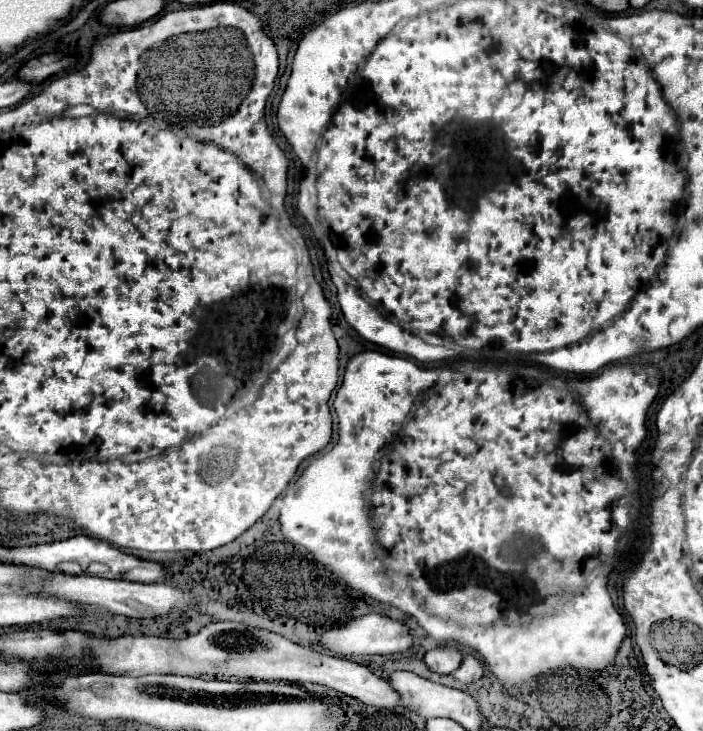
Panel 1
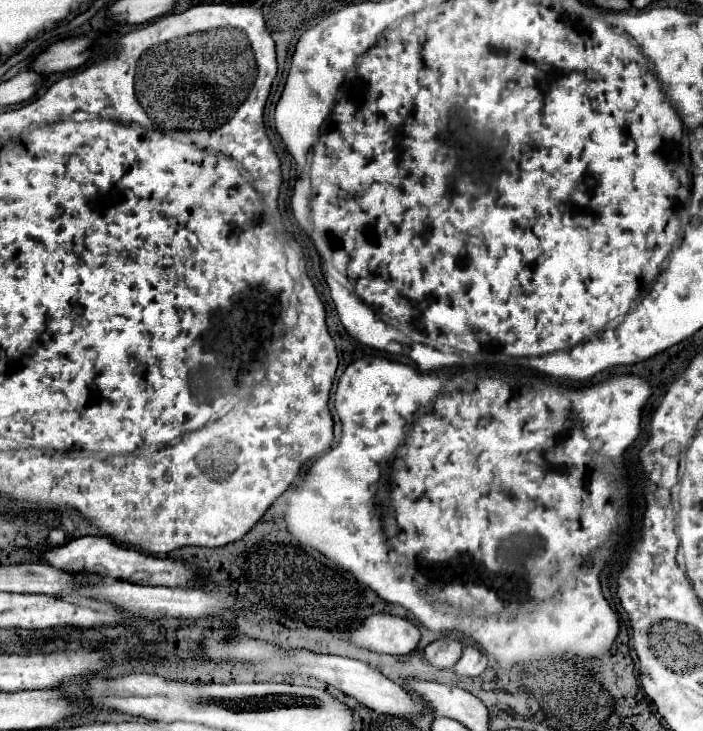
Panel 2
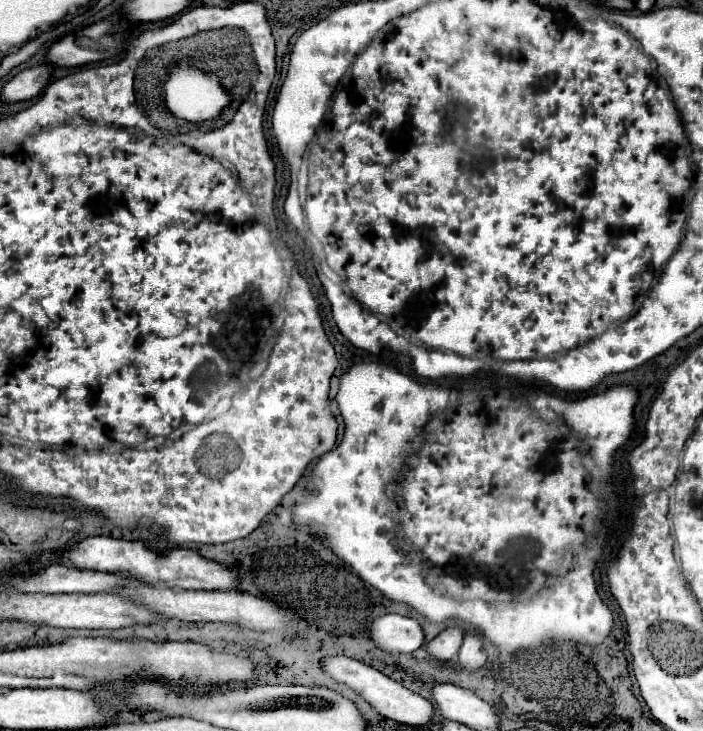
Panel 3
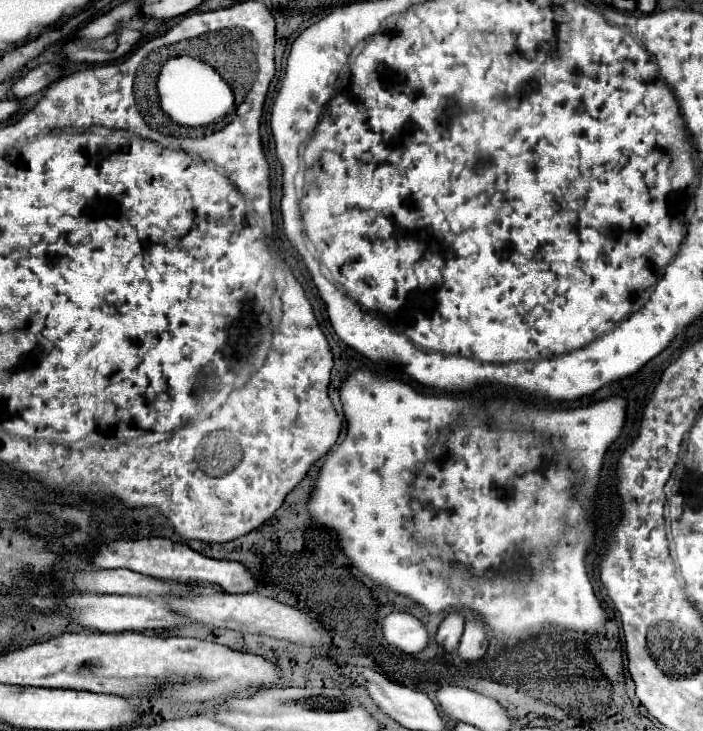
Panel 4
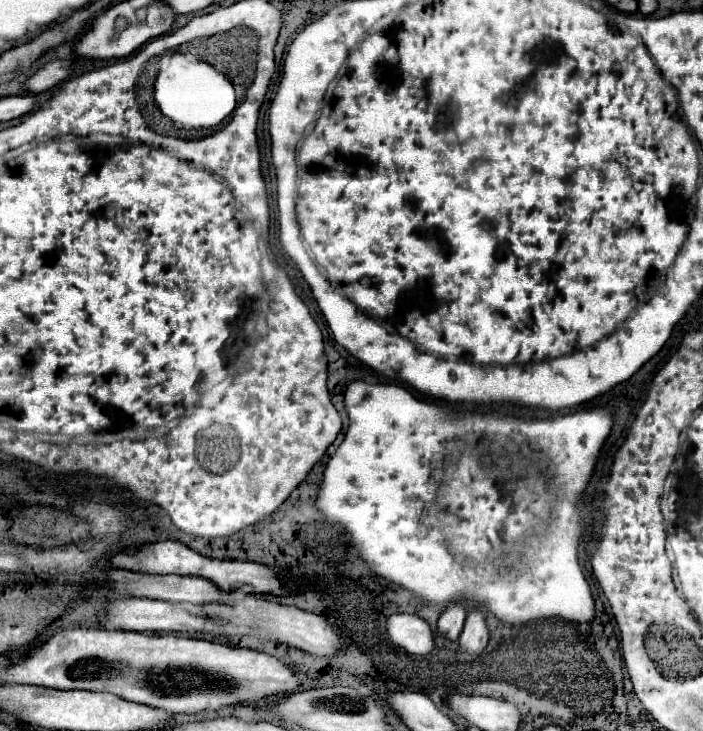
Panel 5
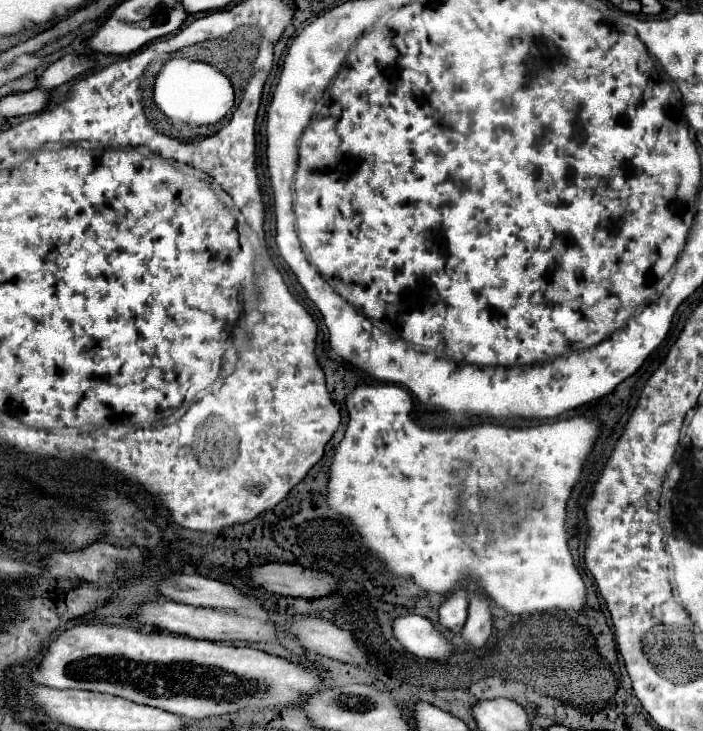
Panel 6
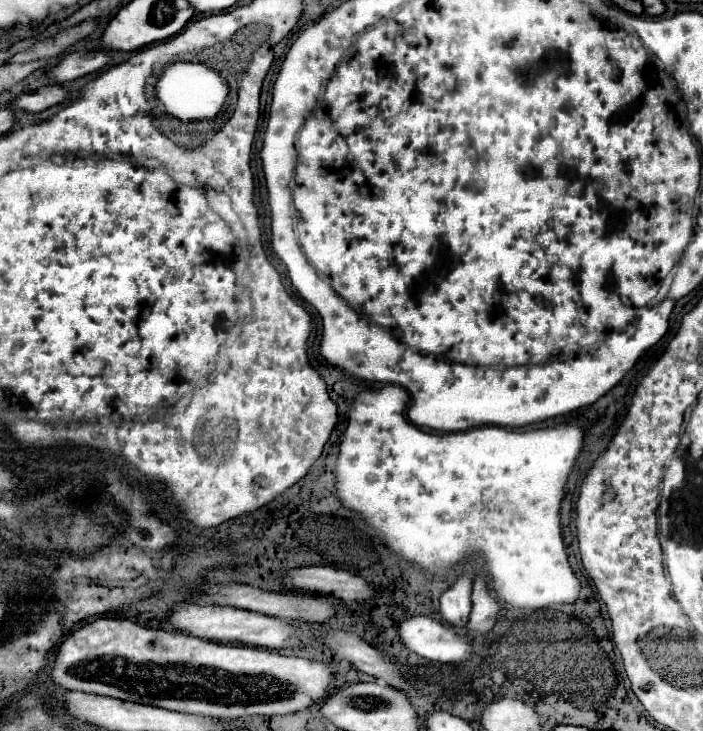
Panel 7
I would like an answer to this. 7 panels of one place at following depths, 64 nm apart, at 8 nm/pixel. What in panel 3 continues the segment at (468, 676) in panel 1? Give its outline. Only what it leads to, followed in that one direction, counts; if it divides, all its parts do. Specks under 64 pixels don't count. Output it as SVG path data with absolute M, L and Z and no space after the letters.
M476 634L464 636L464 644L458 654L458 664L460 668L470 670L470 672L476 672L486 664L486 650L484 650L482 640Z

